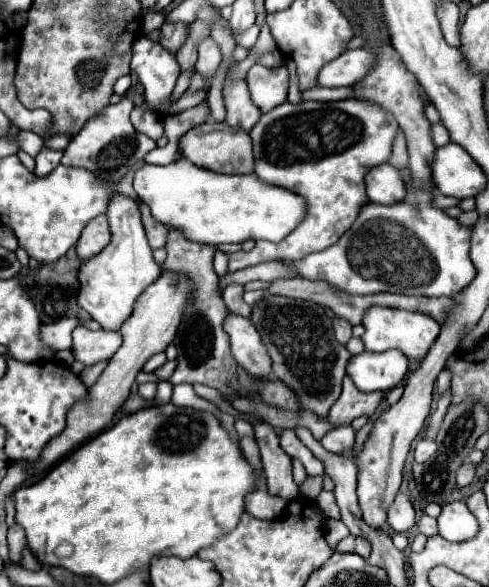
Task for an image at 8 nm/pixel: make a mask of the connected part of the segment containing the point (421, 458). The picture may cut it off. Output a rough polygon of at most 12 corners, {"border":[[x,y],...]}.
{"border":[[421,439],[415,445],[415,461],[425,463],[435,451],[433,441]]}

